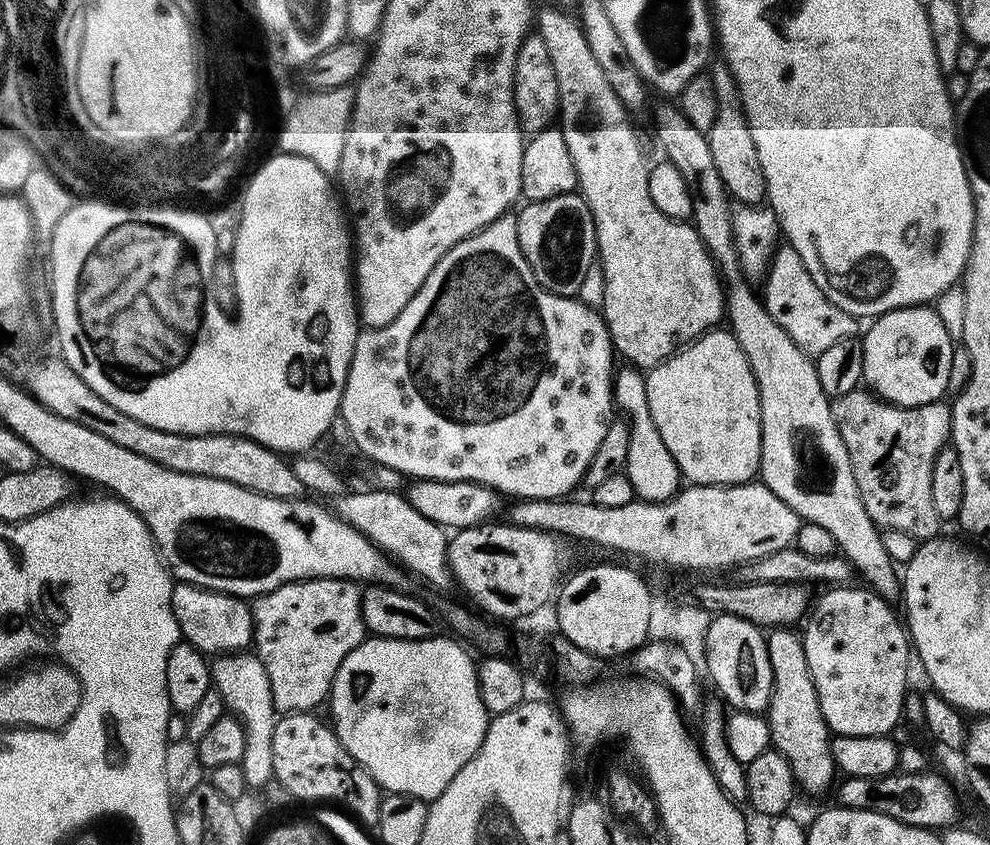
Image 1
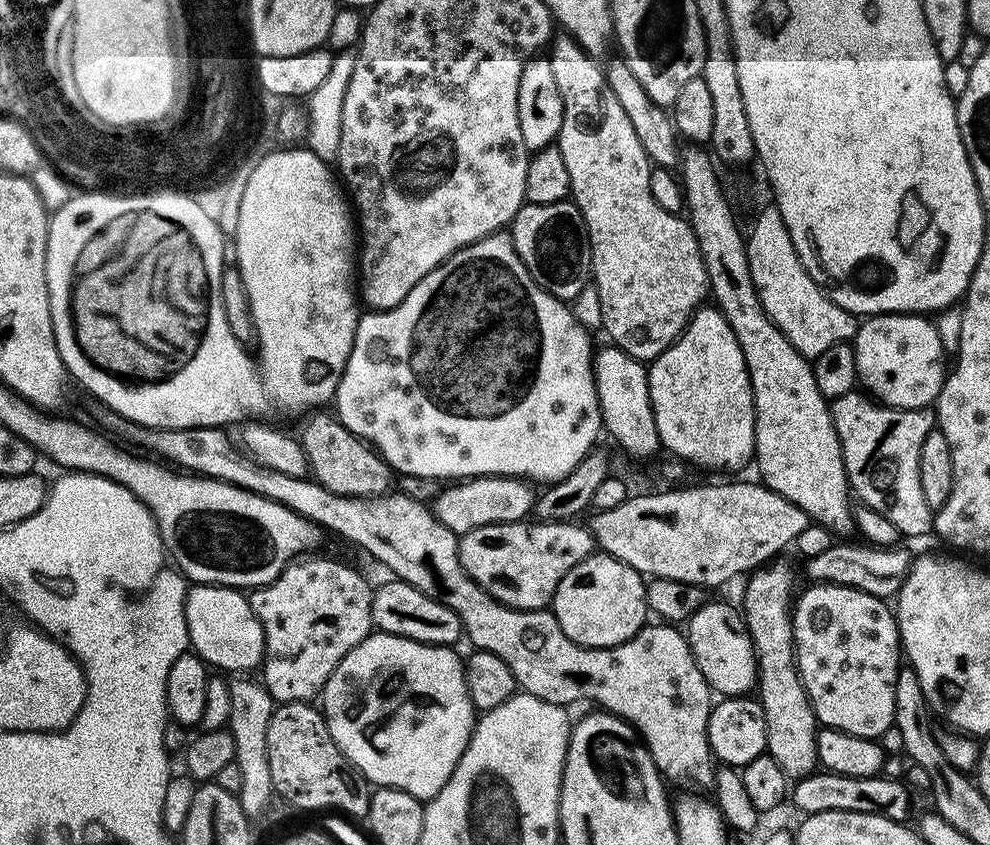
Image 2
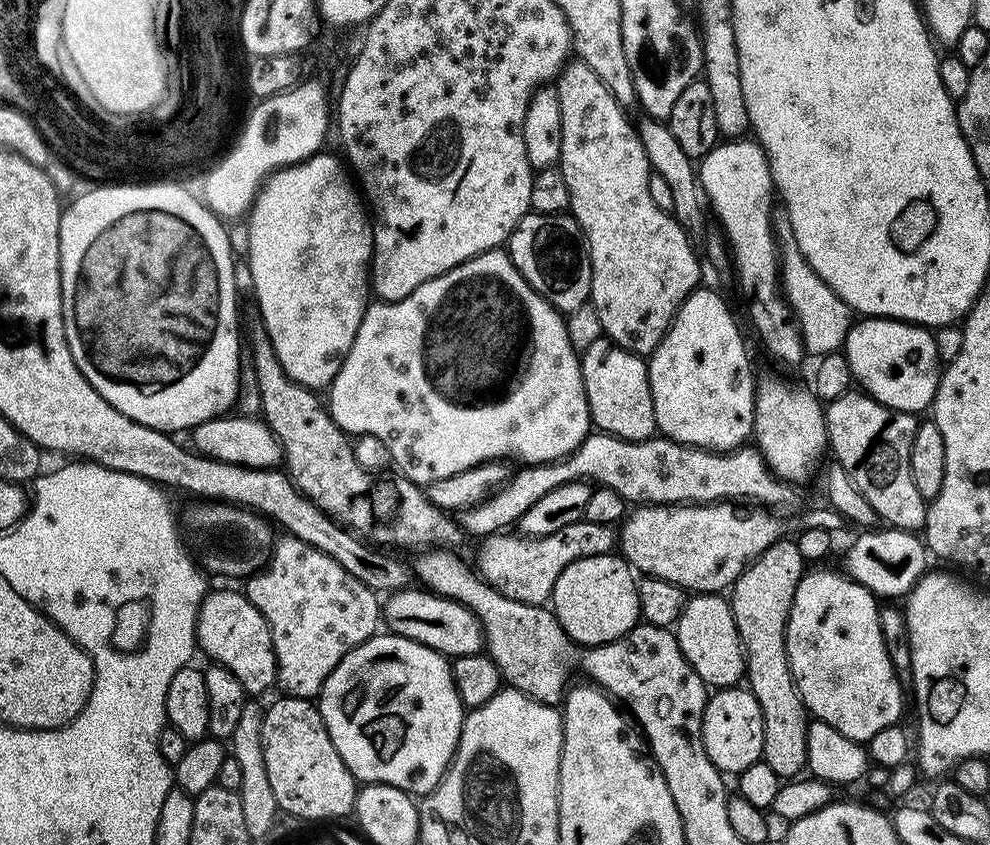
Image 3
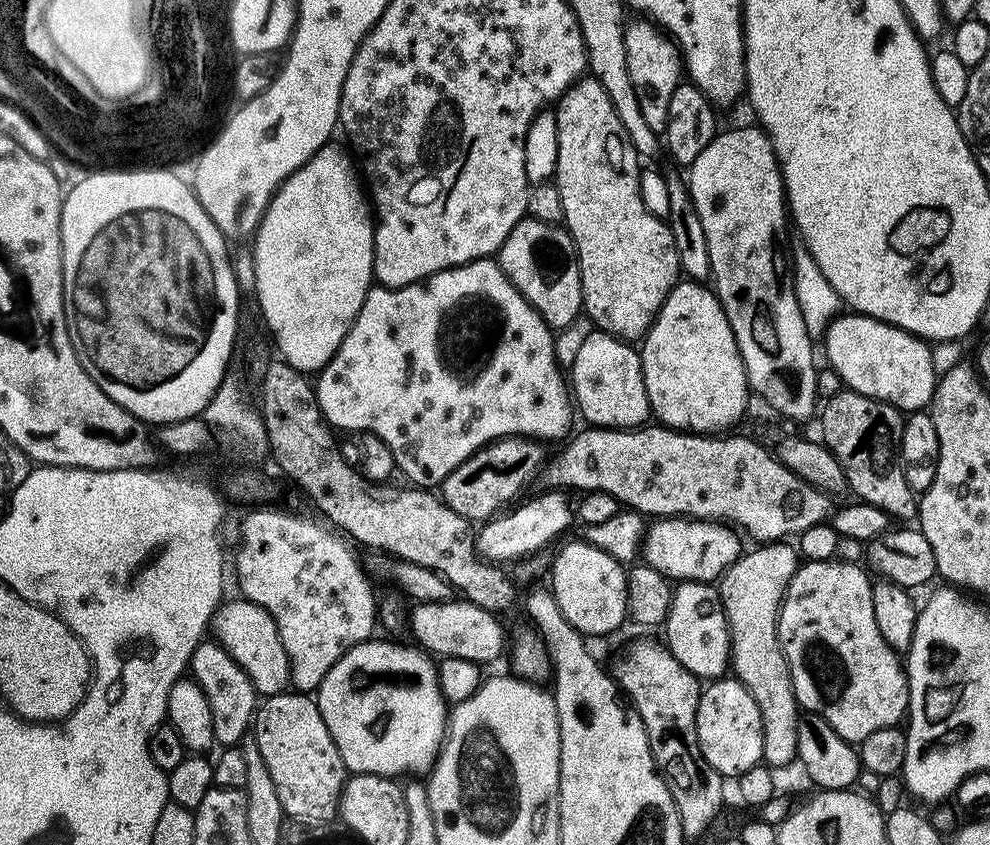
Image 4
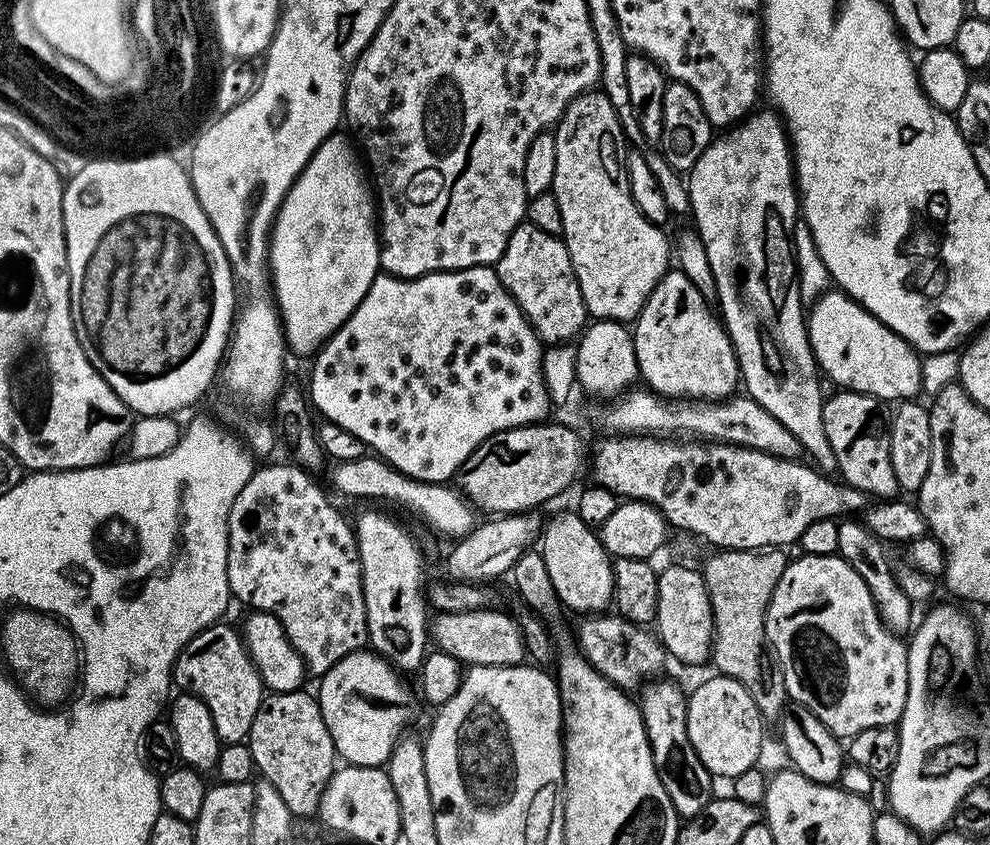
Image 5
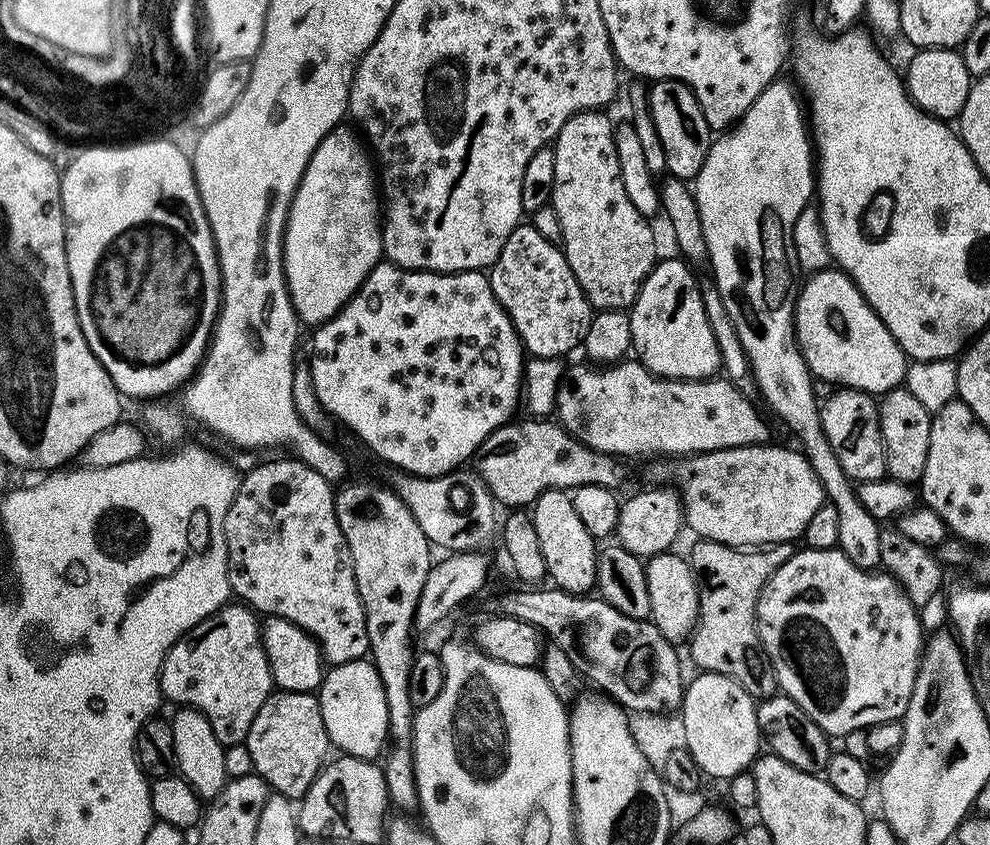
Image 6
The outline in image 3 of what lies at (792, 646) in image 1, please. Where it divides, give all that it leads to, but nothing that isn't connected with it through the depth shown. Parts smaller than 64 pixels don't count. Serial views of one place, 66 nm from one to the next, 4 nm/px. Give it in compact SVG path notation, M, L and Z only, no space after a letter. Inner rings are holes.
M781 538L751 561L730 588L734 622L738 626L740 645L744 647L746 684L754 698L758 698L758 706L762 710L762 761L780 778L799 777L808 763L806 734L810 713L798 694L786 654L788 611L794 590L805 571L806 562L795 539Z

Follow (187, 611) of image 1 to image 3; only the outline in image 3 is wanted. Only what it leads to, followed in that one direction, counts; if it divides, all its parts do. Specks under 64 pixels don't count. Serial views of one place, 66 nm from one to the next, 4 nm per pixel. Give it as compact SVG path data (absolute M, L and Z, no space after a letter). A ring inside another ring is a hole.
M209 591L204 597L196 619L196 643L199 651L209 656L221 668L228 668L242 682L245 693L260 698L263 692L277 687L276 655L270 626L266 618L244 595L243 591Z

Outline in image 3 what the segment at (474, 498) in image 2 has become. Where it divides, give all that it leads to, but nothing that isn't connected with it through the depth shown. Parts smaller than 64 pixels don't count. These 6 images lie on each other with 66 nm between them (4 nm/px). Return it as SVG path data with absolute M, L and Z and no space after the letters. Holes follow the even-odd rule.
M599 430L593 431L590 435L583 440L578 447L568 456L563 456L560 460L553 460L551 464L529 464L521 467L521 472L518 470L511 473L511 477L508 481L504 482L502 486L494 490L490 495L486 496L483 500L477 502L477 504L471 505L461 511L458 522L461 528L467 535L476 536L475 538L483 538L493 532L503 531L509 529L510 524L515 525L519 523L522 514L526 514L526 510L530 510L530 506L534 506L534 502L538 502L538 498L542 498L542 494L550 494L550 490L554 490L558 486L562 486L570 480L585 480L588 482L595 482L597 485L610 488L612 490L618 490L620 497L625 502L631 502L633 505L652 505L652 504L710 504L716 501L733 501L733 502L755 502L760 506L767 506L772 510L780 510L780 507L788 508L796 500L797 489L788 481L780 479L779 476L775 476L768 468L768 463L764 461L763 456L759 451L752 446L741 446L733 448L730 452L709 452L707 448L692 448L689 444L679 444L673 440L667 438L653 438L650 440L623 440L617 436L610 435L609 432L602 432Z

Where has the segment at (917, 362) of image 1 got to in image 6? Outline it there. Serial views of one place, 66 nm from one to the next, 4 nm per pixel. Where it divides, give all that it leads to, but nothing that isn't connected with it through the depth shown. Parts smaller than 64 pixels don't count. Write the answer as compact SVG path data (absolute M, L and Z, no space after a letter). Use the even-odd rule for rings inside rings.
M828 266L823 271L816 271L807 277L808 281L799 285L796 294L796 345L799 346L800 352L804 356L804 361L808 367L809 372L817 380L828 380L829 383L835 386L843 386L846 388L857 388L860 392L867 392L869 394L883 394L889 392L891 388L899 388L905 383L905 372L909 367L909 361L904 355L904 351L898 346L898 342L890 334L890 330L878 318L878 314L866 302L866 298L858 290L858 286L854 281L842 271L835 267Z

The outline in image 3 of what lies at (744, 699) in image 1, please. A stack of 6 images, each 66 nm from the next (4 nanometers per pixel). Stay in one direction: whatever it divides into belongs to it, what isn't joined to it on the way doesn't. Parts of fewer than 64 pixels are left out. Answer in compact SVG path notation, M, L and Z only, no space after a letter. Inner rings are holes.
M692 594L684 601L674 631L676 641L690 666L713 689L739 685L746 676L744 647L740 645L738 626L734 622L732 605L720 594Z

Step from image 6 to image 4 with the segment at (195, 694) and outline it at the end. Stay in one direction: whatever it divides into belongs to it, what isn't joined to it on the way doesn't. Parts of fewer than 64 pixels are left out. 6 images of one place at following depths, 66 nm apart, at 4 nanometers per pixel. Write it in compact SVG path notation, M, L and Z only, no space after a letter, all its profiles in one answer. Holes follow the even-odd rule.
M205 639L194 650L190 661L190 676L202 686L210 702L210 714L214 714L215 743L220 746L236 746L249 735L258 707L256 687L250 682L246 670L230 658L230 654L215 639Z

